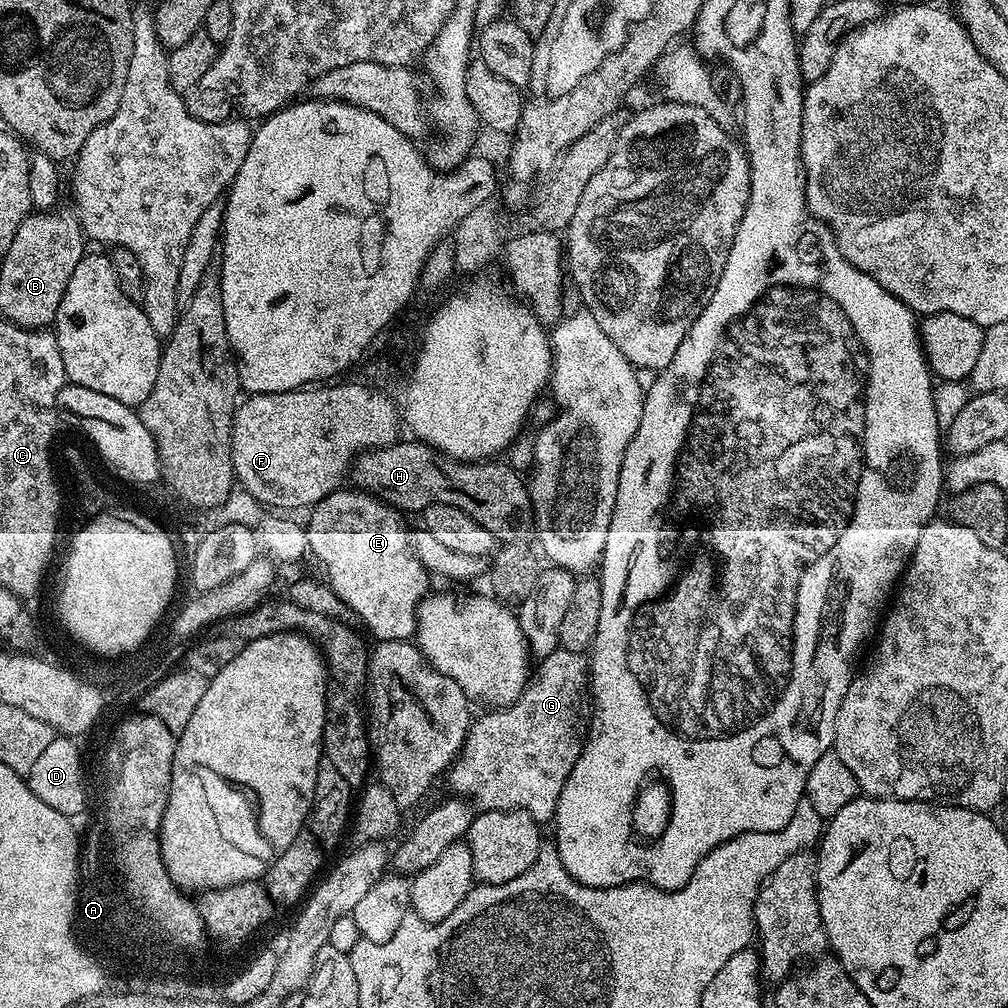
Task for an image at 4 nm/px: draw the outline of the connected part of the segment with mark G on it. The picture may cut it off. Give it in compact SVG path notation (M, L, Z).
M557 647L556 651L543 657L539 661L540 669L535 669L534 675L529 679L524 688L524 693L509 704L506 708L499 710L488 710L485 716L480 716L471 721L468 726L468 737L464 739L464 747L459 756L456 757L450 771L447 773L446 781L453 788L455 795L467 798L477 809L486 812L509 812L515 808L526 810L538 822L551 821L556 814L558 798L562 794L562 786L566 786L566 778L570 778L570 770L574 770L574 762L578 762L580 752L584 748L584 741L588 725L590 723L590 660L585 653L571 652L565 648Z

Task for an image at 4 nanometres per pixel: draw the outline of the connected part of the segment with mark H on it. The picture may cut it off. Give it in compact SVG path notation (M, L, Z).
M408 438L408 441L388 445L387 448L370 448L360 453L350 465L350 480L361 492L375 496L377 500L399 510L401 513L423 513L426 506L441 504L442 506L458 506L462 514L474 518L478 526L490 530L490 534L498 542L505 544L519 544L527 541L534 532L532 519L532 503L528 497L528 486L525 477L519 476L512 468L507 468L500 462L461 462L436 451L431 444L417 442Z

